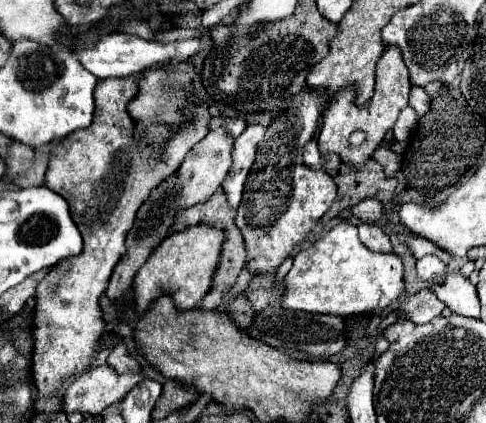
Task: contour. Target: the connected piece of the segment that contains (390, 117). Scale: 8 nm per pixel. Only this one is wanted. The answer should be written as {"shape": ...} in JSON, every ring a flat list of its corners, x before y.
{"shape":[[386,47,384,55,378,61,378,81,372,99,366,105,356,105,356,89,344,87,332,95,318,133,318,149,322,153,338,153,346,165,360,167,366,159,370,159,372,151,380,145,386,131,394,127,400,111,408,105,410,95,410,79,408,69,402,61,402,53,398,47]]}

